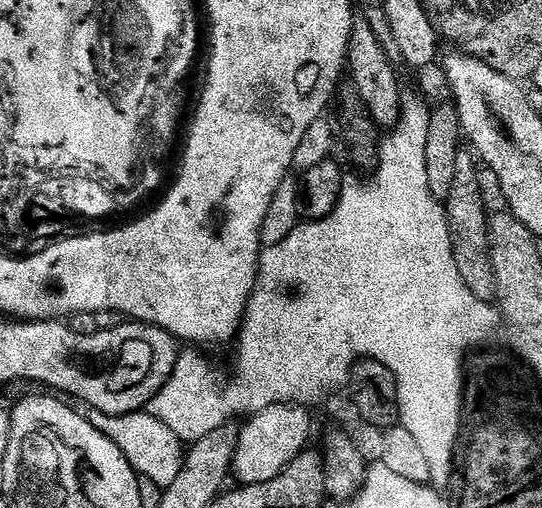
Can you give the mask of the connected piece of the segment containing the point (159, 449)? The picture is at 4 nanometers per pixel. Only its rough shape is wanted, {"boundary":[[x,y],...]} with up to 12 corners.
{"boundary":[[159,414],[86,421],[122,449],[141,480],[166,489],[184,468],[185,444]]}

